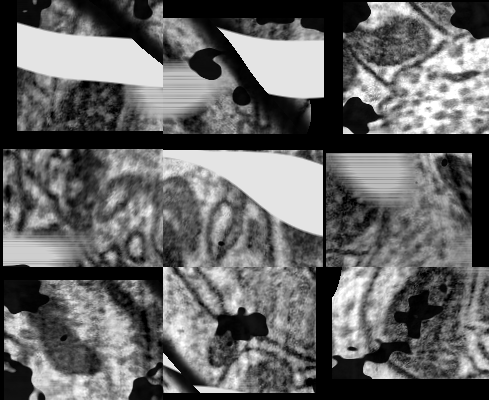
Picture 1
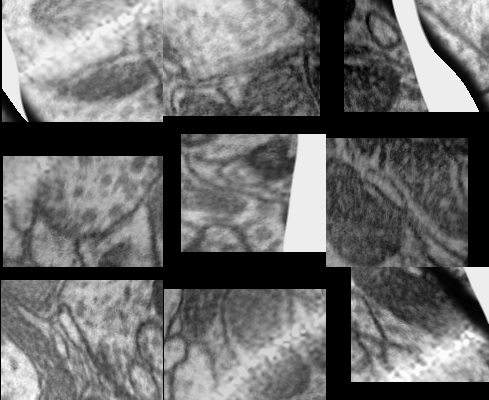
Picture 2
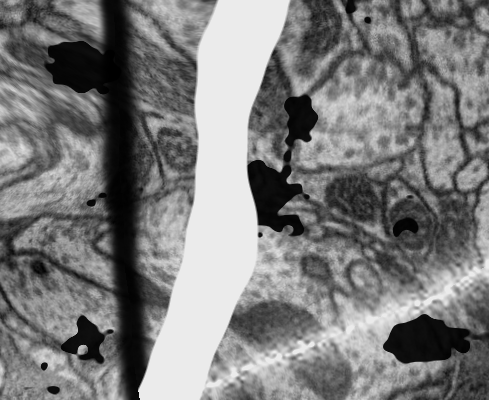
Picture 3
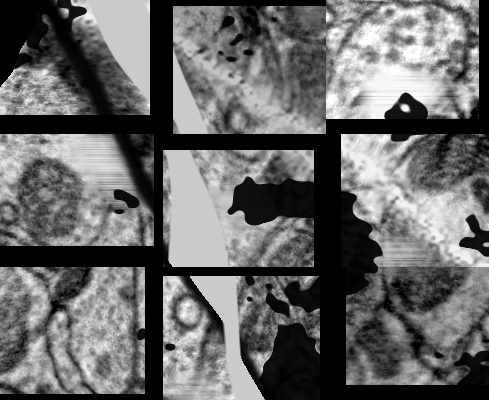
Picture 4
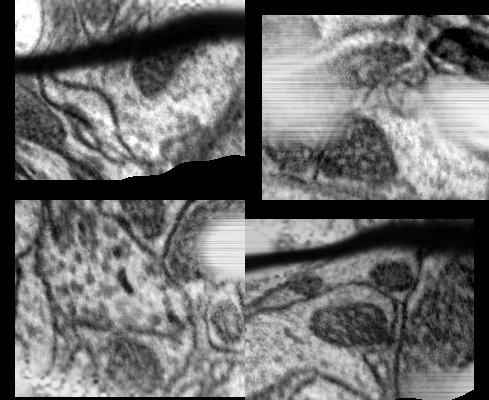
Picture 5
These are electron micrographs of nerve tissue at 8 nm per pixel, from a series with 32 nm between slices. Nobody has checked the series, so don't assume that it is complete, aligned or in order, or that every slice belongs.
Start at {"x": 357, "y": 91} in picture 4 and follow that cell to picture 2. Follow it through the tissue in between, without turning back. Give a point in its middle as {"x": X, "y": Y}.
{"x": 95, "y": 189}

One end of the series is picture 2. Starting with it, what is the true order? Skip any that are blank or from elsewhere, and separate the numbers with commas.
2, 3, 5, 1, 4

